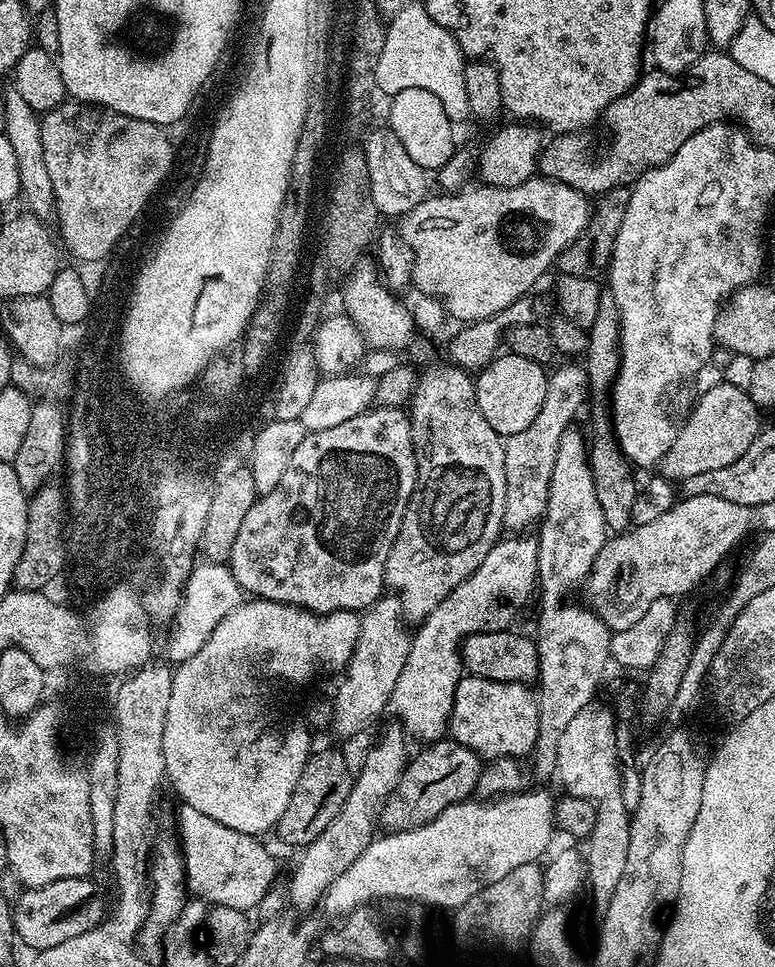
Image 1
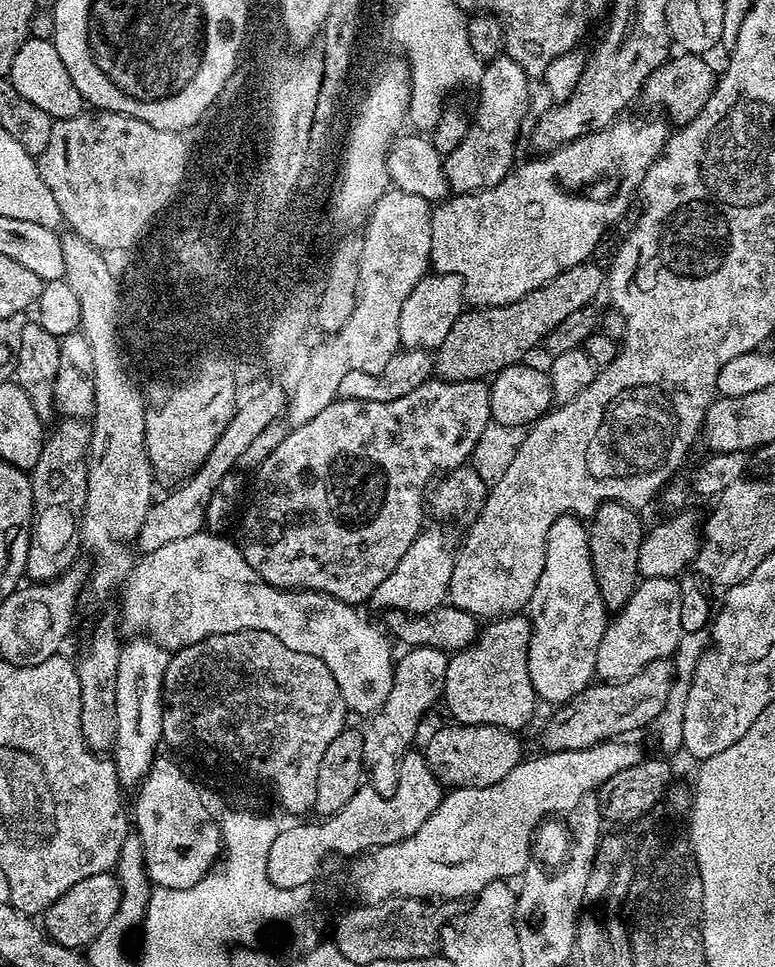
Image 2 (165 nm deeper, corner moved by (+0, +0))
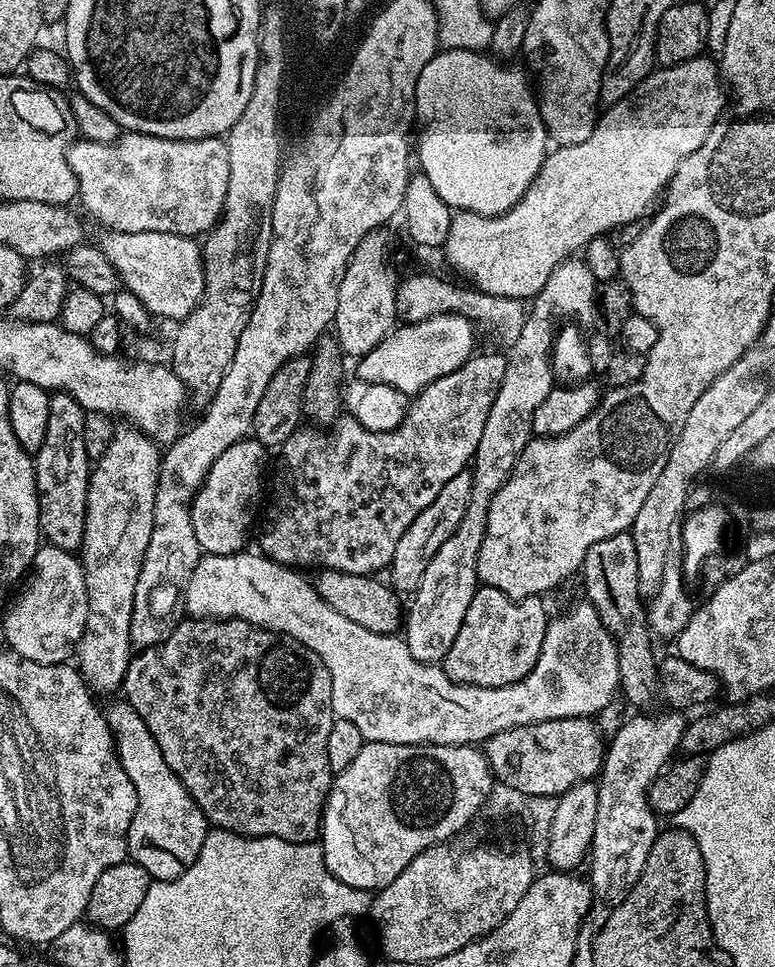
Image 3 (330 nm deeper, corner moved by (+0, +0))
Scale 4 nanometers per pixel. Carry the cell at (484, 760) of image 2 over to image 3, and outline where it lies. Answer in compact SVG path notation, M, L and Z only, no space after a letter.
M575 716L574 718L534 722L526 726L514 726L510 730L502 730L502 734L494 734L484 741L482 751L488 759L493 777L499 783L512 786L526 795L548 795L559 798L577 783L586 783L599 777L600 767L604 765L606 740L597 728L595 719Z

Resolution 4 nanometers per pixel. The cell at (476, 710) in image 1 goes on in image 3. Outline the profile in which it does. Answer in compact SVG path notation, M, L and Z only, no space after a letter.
M477 587L470 610L462 618L462 630L442 661L445 674L459 684L483 688L510 686L526 678L542 654L542 638L546 638L550 612L544 609L544 602L538 596L515 600L502 590Z

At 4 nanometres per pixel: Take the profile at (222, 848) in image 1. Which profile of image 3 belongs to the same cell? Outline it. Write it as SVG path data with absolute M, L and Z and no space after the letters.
M123 698L112 700L107 705L103 705L102 711L112 732L113 739L116 740L116 753L122 762L122 770L126 770L126 775L130 777L130 782L134 782L134 790L138 794L138 806L134 810L134 818L130 822L128 831L128 854L131 863L142 866L153 880L173 880L182 875L187 868L198 858L202 850L202 842L206 842L210 825L208 819L202 814L202 810L194 802L194 798L182 786L182 782L166 766L166 758L162 758L162 750L158 750L158 742L154 742L154 734L142 722L140 715Z

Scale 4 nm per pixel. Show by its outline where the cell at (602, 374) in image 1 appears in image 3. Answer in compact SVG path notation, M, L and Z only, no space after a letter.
M631 531L602 538L586 550L582 577L587 603L598 610L598 618L614 638L618 650L618 678L620 692L636 710L652 710L662 700L660 690L660 669L658 656L652 653L654 635L648 625L645 597L638 582L638 557L634 550L634 538Z

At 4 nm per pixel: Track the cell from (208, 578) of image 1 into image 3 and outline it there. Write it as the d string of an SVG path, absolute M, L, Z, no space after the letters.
M256 550L217 556L204 554L198 566L194 566L194 574L190 574L182 604L189 617L244 620L247 624L289 636L314 650L332 675L333 713L341 720L354 722L354 726L362 730L365 741L480 746L494 734L502 734L502 730L510 730L514 726L575 716L595 717L615 701L620 692L616 643L602 618L598 618L598 610L594 610L590 603L581 602L566 609L561 616L553 615L549 619L546 638L542 638L542 654L538 654L538 662L534 662L534 670L530 670L526 678L510 686L483 688L454 682L440 664L418 662L418 658L410 654L410 646L406 646L403 635L374 634L358 626L358 622L350 622L350 618L338 614L338 610L318 594L315 583L303 575L307 576L303 571L274 562Z

